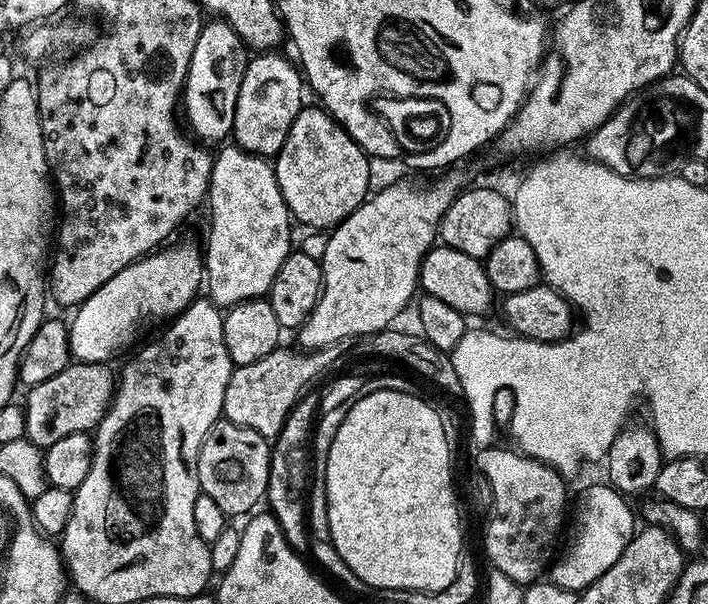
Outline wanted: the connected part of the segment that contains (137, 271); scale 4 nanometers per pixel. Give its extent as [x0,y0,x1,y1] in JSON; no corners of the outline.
[68,244,205,364]

